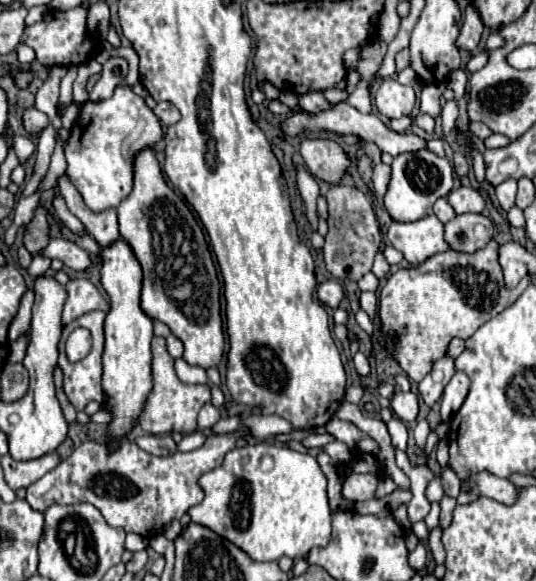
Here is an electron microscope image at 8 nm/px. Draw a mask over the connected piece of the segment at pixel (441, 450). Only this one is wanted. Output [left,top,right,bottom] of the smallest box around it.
[436,439,449,467]

